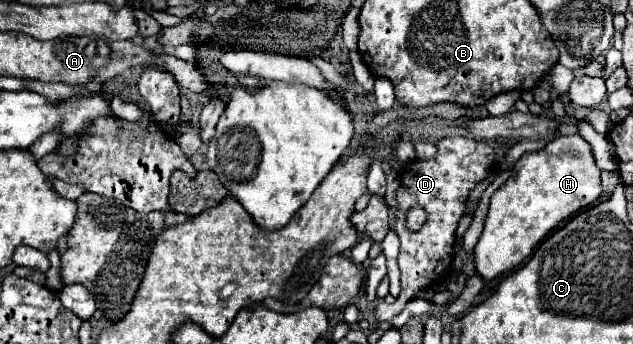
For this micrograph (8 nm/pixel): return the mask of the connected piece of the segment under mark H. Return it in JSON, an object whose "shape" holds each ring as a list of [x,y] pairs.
{"shape":[[[579,135],[557,137],[535,153],[525,153],[513,167],[509,179],[493,193],[485,229],[475,245],[477,273],[493,279],[523,265],[541,239],[561,221],[601,195],[601,171],[591,153],[591,145]]]}

